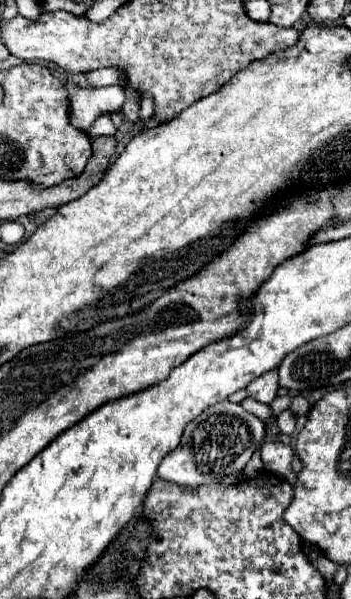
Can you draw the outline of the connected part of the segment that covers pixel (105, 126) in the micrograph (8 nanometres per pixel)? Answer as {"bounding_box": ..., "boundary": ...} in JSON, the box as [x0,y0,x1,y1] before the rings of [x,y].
{"bounding_box":[87,115,117,137],"boundary":[[[109,115],[99,117],[99,121],[95,121],[95,125],[91,125],[91,129],[87,129],[89,137],[95,137],[95,135],[115,135],[115,133],[117,133],[117,129],[111,123]]]}

